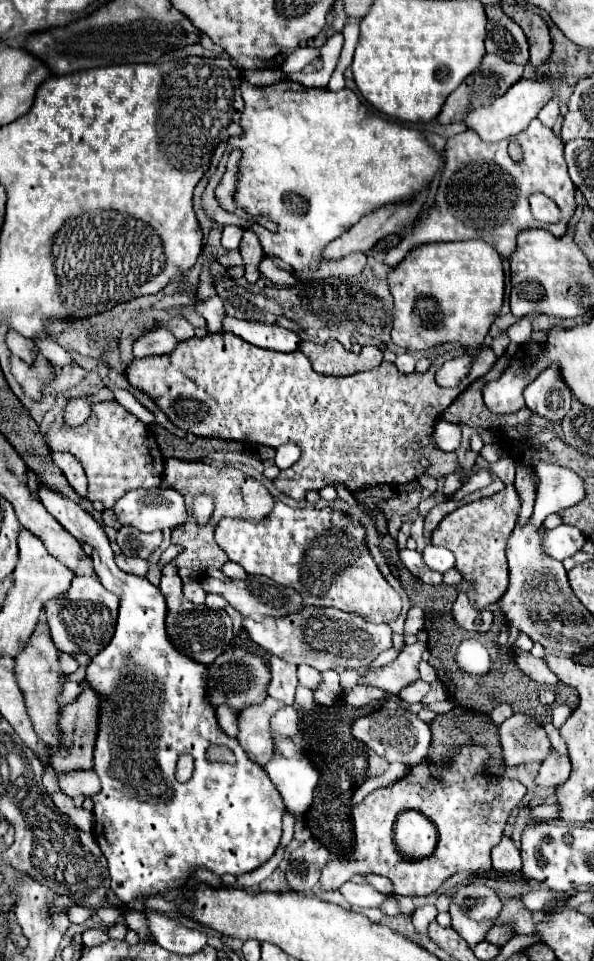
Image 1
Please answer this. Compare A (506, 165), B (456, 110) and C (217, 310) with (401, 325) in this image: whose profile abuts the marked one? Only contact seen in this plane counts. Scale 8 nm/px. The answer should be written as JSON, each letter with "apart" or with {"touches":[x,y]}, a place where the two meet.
{"A":{"touches":[449,240]},"B":"apart","C":"apart"}

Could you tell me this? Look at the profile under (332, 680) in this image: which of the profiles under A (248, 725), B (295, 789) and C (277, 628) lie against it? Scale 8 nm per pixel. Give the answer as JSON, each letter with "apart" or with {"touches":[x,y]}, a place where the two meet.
{"A":"apart","B":"apart","C":{"touches":[328,669]}}

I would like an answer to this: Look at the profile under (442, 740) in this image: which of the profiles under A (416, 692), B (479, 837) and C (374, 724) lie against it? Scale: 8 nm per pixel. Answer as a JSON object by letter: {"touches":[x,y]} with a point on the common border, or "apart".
{"A":"apart","B":{"touches":[462,746]},"C":{"touches":[430,742]}}

